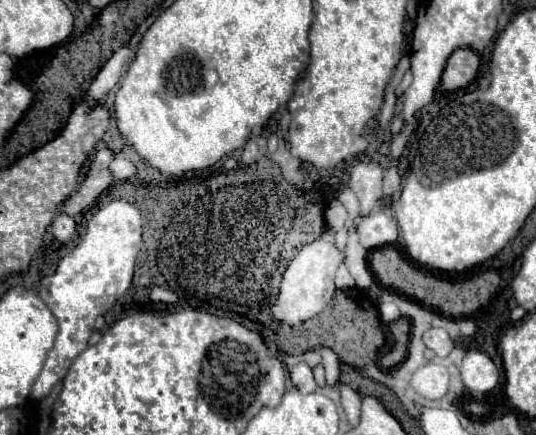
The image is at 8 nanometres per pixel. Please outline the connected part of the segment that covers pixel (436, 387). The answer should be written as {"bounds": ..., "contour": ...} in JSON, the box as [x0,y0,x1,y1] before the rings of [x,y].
{"bounds":[411,362,449,400],"contour":[[[429,362],[413,374],[411,386],[415,388],[415,392],[419,396],[423,396],[427,400],[439,400],[447,394],[449,372],[445,366],[437,364],[437,362]]]}

